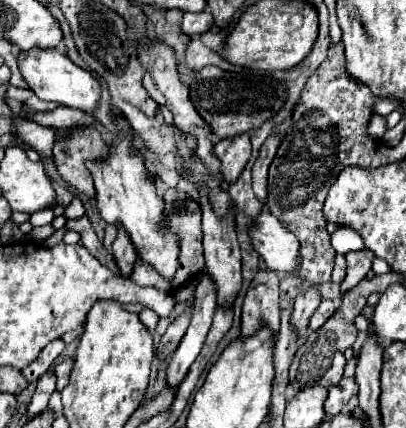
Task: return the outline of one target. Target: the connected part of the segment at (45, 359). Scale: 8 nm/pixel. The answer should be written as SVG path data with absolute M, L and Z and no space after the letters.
M57 339L57 341L53 341L53 343L47 343L47 345L41 349L41 355L39 355L29 367L23 369L23 375L25 375L31 383L37 381L37 379L55 363L55 359L57 359L59 353L63 351L63 347L65 347L65 343L63 343L61 339Z

